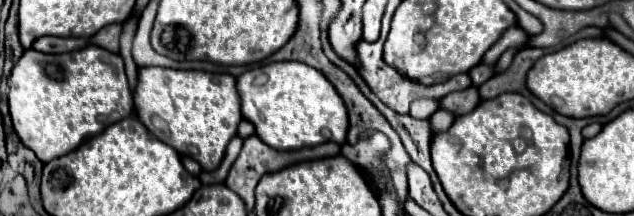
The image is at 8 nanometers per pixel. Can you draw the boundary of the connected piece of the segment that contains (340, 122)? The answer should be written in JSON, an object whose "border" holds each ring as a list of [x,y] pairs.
{"border":[[[297,61],[269,63],[237,77],[241,113],[255,125],[255,133],[277,151],[313,147],[327,141],[345,143],[349,121],[347,107],[337,89],[317,69]]]}

